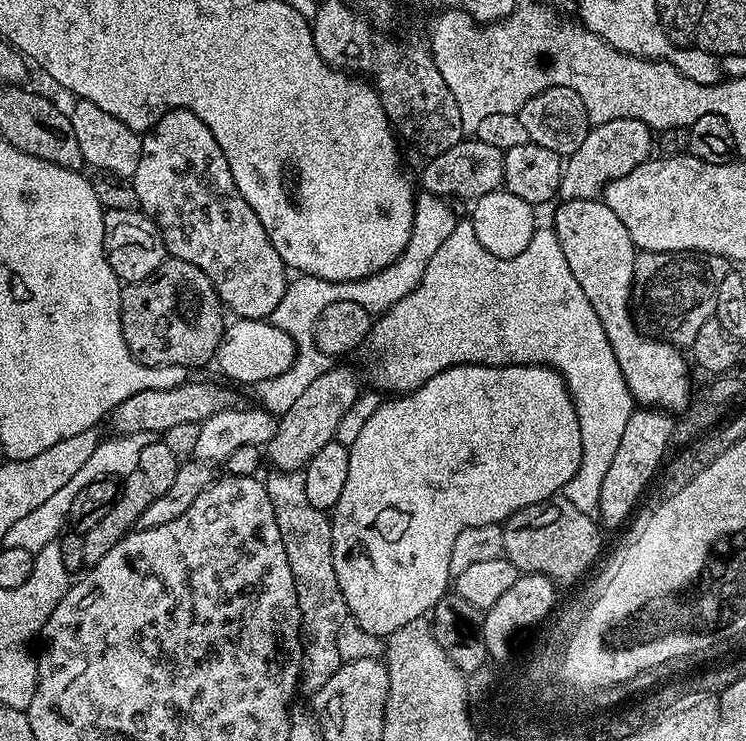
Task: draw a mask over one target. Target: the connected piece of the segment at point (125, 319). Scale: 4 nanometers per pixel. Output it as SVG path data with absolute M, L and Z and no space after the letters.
M166 258L146 278L127 285L120 294L120 317L126 346L138 362L151 368L182 366L195 370L215 357L226 335L226 309L210 278L185 260Z

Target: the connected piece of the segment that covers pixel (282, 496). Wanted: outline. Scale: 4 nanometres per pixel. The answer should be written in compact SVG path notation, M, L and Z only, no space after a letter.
M303 471L277 472L267 477L266 487L274 506L276 521L282 534L286 558L294 574L294 586L300 607L300 627L304 653L300 659L301 693L315 694L334 678L342 663L338 654L338 630L349 619L346 598L338 586L338 574L334 574L332 557L332 521L322 510L310 506L306 498L306 482Z

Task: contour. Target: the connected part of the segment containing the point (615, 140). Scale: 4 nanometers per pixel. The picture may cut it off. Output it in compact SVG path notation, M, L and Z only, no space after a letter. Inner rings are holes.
M614 118L614 122L602 122L589 127L586 138L574 154L563 161L564 172L560 176L561 201L595 200L610 182L630 174L639 164L649 159L653 129L634 118Z

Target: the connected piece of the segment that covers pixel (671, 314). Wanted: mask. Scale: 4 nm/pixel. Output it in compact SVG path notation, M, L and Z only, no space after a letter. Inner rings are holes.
M640 250L634 262L634 288L656 323L655 331L669 344L690 346L698 338L702 322L715 317L718 286L722 286L729 270L729 260L718 254Z

